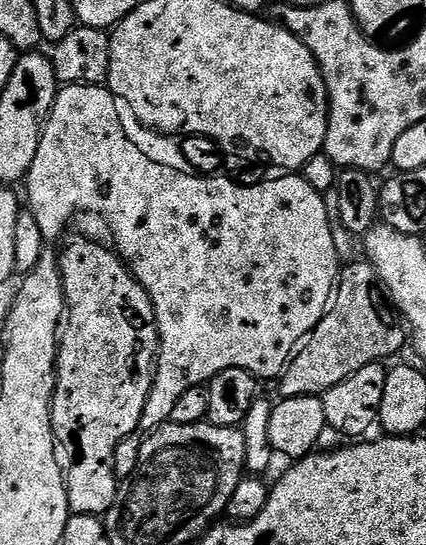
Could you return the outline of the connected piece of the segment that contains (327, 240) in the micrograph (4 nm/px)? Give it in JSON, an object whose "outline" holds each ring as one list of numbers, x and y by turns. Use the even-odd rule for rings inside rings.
{"outline":[[74,83,65,85,57,92,57,99,49,113,49,118,42,129,38,152,31,162,29,174,24,180,23,187,29,194,27,209,39,221,39,229,43,229,43,237,46,241,57,239,65,231,65,226,76,217,80,211,94,211,105,219,113,219,112,246,121,256,129,272,143,285,143,289,151,297,153,308,157,314,157,332,161,334,161,346,157,352,157,366,153,373,151,393,147,397,147,405,143,409,140,430,148,433,168,423,171,417,171,409,175,409,175,401,187,393,187,389,208,384,223,369,238,367,247,369,258,380,276,380,281,372,289,365,298,347,309,338,309,334,319,325,319,321,325,316,329,304,335,294,337,280,339,278,339,262,337,263,337,251,339,245,333,240,333,230,327,217,327,209,322,192,311,189,307,181,300,176,289,173,282,174,282,179,269,179,266,183,257,183,254,187,244,187,245,183,245,155,247,149,244,146,231,146,224,144,216,135,210,135,203,131,166,130,157,127,157,124,147,123,138,115,136,107,121,95,115,87,105,85,90,85,88,83],[193,139,205,139,205,143,213,143,213,151,217,151,217,167,213,171,201,171,201,167,189,163,189,154,185,152,185,146]]}

